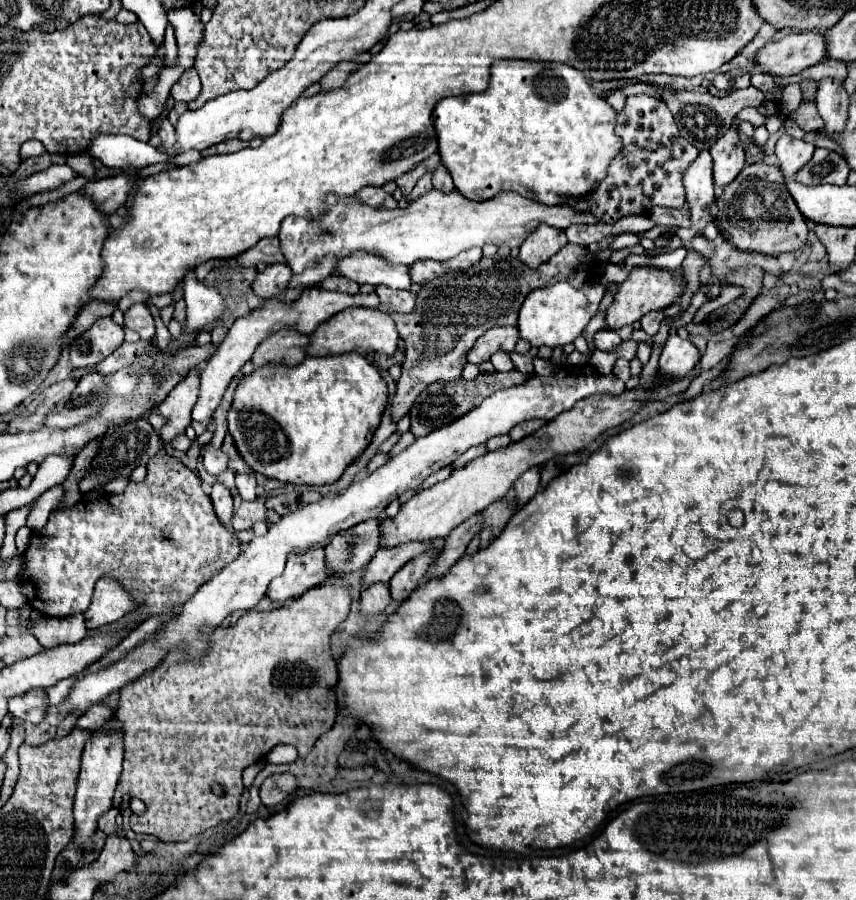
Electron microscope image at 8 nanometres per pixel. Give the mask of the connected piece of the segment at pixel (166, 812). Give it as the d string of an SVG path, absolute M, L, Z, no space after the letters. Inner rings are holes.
M334 577L332 583L324 583L324 585L316 587L316 589L310 589L304 595L300 595L298 599L294 599L292 603L288 603L288 605L284 605L280 609L274 609L274 611L268 611L268 613L246 611L238 619L238 623L234 627L228 627L228 629L218 627L218 629L212 631L210 651L208 651L206 657L186 659L180 653L172 653L150 675L144 675L142 679L138 679L136 683L130 683L128 687L124 687L120 691L120 701L118 701L116 713L110 719L112 725L122 729L122 735L124 735L124 771L122 771L122 777L120 777L118 787L116 787L114 807L120 807L124 797L138 797L138 799L142 799L146 803L146 813L142 817L132 815L132 819L130 819L130 827L132 827L134 833L154 835L160 841L188 841L188 839L204 833L206 829L216 827L216 825L220 825L224 821L230 821L230 819L234 819L238 815L240 797L242 797L242 791L244 791L242 771L248 765L254 765L260 759L264 759L268 755L268 751L272 751L272 747L276 747L276 745L294 745L298 749L300 757L306 757L312 751L318 737L322 733L326 733L332 727L334 719L336 719L338 701L336 701L336 691L334 689L336 689L336 683L338 683L338 663L336 663L336 659L332 655L332 649L330 649L330 637L338 629L338 625L348 617L350 605L352 605L350 587L346 587L344 577ZM214 783L218 783L222 787L220 795L214 795L214 791L212 791Z

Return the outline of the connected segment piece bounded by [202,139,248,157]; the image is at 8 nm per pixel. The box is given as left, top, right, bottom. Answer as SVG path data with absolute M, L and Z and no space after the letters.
M228 139L228 141L224 141L224 143L216 143L216 145L208 147L208 149L204 149L202 155L208 157L208 155L220 155L220 153L234 153L234 151L244 149L244 147L248 147L248 141L242 141L242 139Z

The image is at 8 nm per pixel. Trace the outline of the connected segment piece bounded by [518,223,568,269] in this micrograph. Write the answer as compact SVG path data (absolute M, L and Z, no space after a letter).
M540 225L534 231L528 233L526 241L520 245L520 255L518 259L536 269L540 267L544 261L548 261L552 255L556 255L564 245L568 243L564 231L550 227L550 225Z

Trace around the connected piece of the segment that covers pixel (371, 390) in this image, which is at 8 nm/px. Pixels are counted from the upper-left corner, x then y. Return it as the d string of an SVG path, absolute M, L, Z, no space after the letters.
M344 353L344 355L326 355L326 357L306 357L300 365L264 365L256 371L252 371L250 375L244 375L242 381L238 383L236 391L234 391L234 401L232 407L228 409L228 433L234 437L234 445L238 449L238 453L242 455L242 459L250 465L250 469L270 477L270 479L278 479L284 483L294 483L294 485L328 485L340 479L340 475L344 473L344 469L366 449L366 445L372 441L372 433L380 423L380 415L386 407L388 401L388 389L384 379L380 377L378 369L374 365L370 365L366 361L364 355L360 353Z

